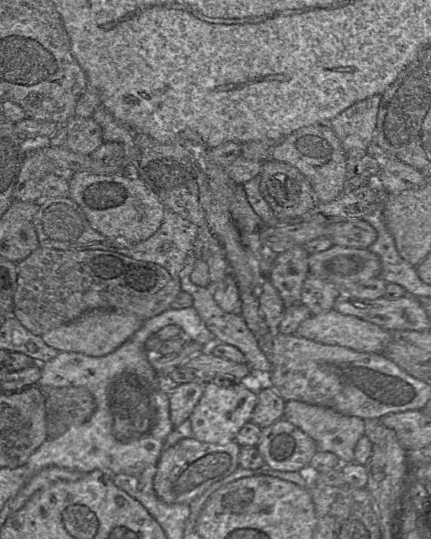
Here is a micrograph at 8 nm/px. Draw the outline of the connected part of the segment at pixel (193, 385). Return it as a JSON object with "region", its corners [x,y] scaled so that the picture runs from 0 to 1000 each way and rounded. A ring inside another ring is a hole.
{"region":[[[459,705],[401,712],[392,735],[394,779],[404,792],[413,792],[441,770],[471,733],[473,712]]]}

